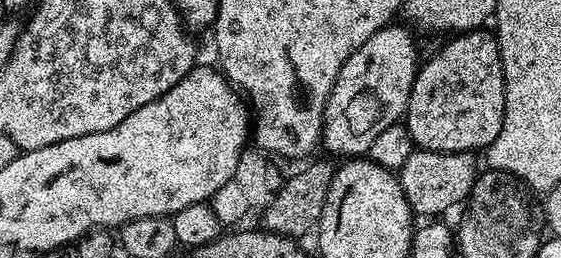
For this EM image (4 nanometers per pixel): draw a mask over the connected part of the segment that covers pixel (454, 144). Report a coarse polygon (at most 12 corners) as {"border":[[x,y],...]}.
{"border":[[493,31],[455,35],[414,76],[415,149],[484,150],[504,126]]}

